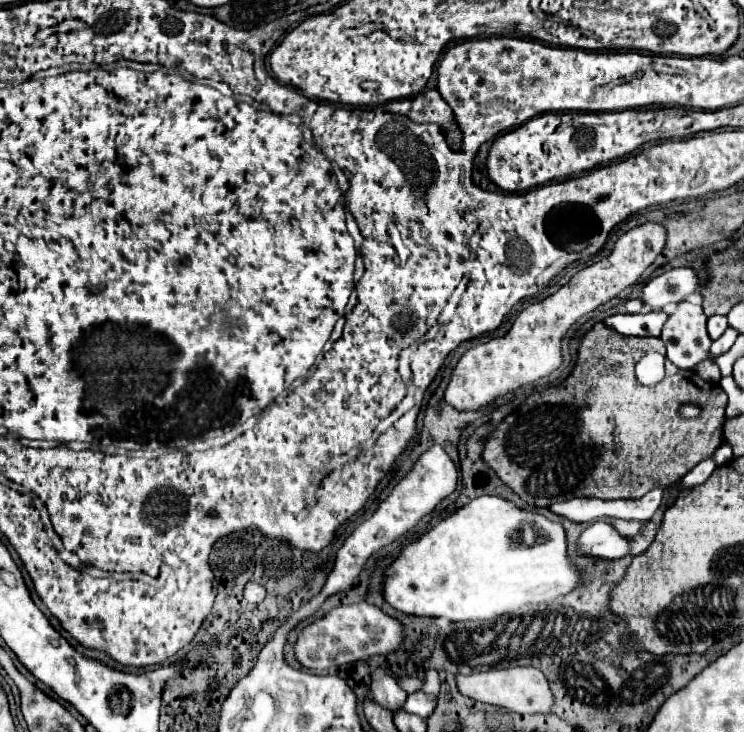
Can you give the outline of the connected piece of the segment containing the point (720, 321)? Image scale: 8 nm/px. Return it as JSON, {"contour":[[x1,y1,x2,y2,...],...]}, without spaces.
{"contour":[[713,315,713,317,709,317,709,321,707,321,707,331,709,331,709,337,711,337,711,339,719,339,725,329,727,329,727,317,723,317,723,315]]}

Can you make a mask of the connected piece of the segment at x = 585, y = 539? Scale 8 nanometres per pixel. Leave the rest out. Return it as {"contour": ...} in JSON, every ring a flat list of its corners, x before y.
{"contour":[[597,521,589,525,579,537,581,553,601,557,601,559,619,559,625,557,631,549,629,537,621,535,611,523]]}

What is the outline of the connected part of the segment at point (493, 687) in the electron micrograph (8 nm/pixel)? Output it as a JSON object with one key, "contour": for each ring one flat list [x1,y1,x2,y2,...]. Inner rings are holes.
{"contour":[[535,667,491,669,487,673,457,675,457,687,459,687,459,691,463,695,467,695,467,697,471,697,475,701,505,707,505,709,521,713,521,715,535,715,535,713,545,715,545,713,551,713,551,707,553,707,551,687,549,687,545,675]]}

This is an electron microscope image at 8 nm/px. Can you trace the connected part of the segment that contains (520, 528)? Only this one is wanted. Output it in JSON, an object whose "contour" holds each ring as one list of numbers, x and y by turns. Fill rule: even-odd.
{"contour":[[477,497,451,517,407,545,385,571,385,599,407,615,447,617,451,621,495,621,525,607,537,607,569,595,583,585,585,571,569,559,567,533,559,521,517,507,503,497]]}

